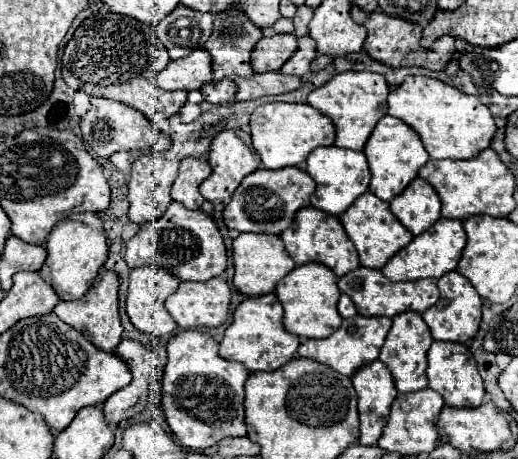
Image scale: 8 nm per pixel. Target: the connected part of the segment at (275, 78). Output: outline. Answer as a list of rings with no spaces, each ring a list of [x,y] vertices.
[[[263,72],[251,78],[233,78],[239,86],[235,100],[255,100],[269,94],[283,94],[299,88],[303,78],[291,78],[283,72]]]

